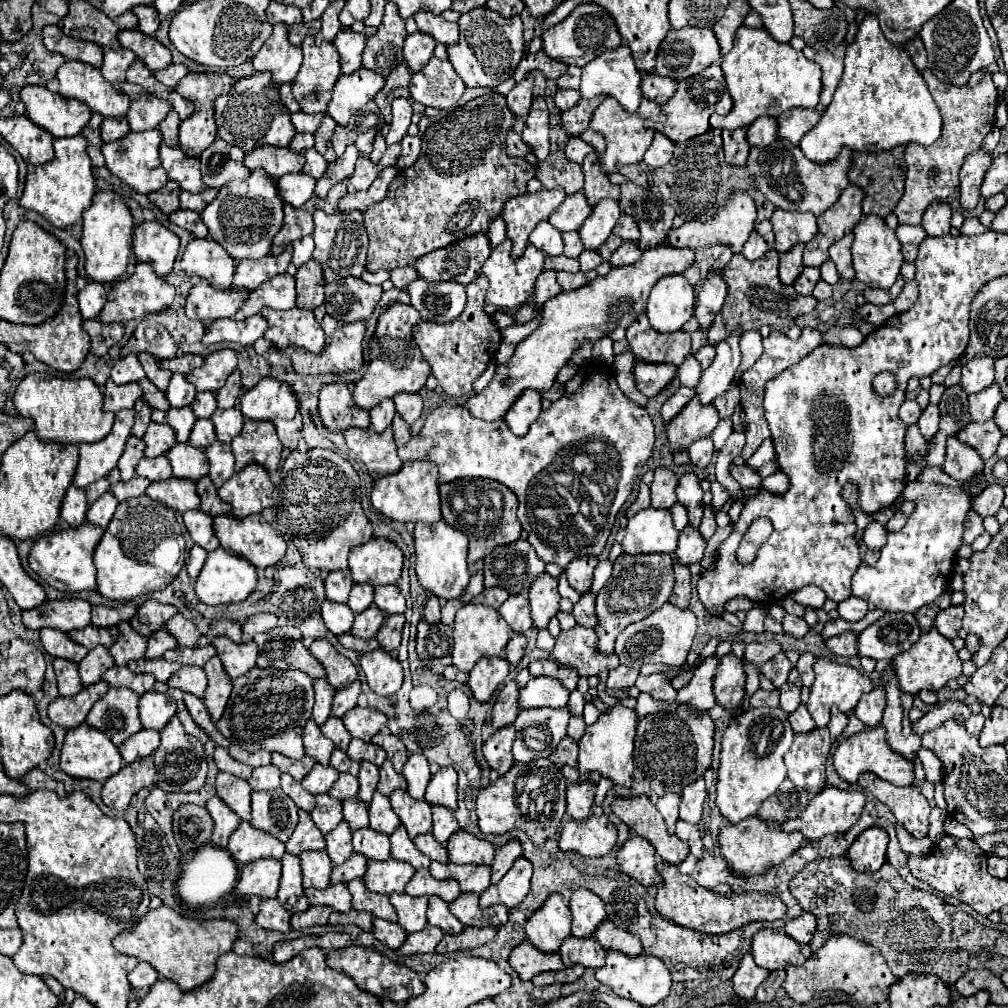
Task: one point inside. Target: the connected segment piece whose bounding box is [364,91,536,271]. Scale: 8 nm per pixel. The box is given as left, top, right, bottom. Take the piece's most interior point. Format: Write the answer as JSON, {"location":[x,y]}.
{"location":[464,175]}

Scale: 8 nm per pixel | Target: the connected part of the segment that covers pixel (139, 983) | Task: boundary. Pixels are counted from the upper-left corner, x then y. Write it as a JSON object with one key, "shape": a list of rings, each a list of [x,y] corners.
{"shape":[[[138,963],[138,967],[134,971],[128,973],[128,981],[132,987],[142,989],[142,987],[152,987],[158,981],[158,973],[152,965],[148,963]]]}

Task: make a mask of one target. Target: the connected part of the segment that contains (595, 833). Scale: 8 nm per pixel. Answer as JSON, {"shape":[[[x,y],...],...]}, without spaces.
{"shape":[[[590,815],[588,821],[562,821],[560,849],[578,851],[586,857],[602,857],[616,845],[616,825],[606,817]]]}

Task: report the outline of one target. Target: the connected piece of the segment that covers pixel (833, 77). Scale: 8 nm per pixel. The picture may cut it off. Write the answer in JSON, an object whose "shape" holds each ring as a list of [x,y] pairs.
{"shape":[[[842,41],[834,51],[830,51],[830,53],[818,53],[816,49],[812,49],[812,47],[804,47],[802,49],[802,53],[810,59],[810,61],[814,61],[814,63],[818,63],[822,69],[824,69],[824,75],[822,75],[822,95],[820,95],[820,103],[818,103],[818,109],[824,109],[826,105],[830,105],[830,101],[832,101],[832,95],[834,95],[834,91],[836,91],[836,87],[838,87],[838,83],[840,83],[840,77],[842,77],[842,69],[844,69],[844,65],[842,65],[842,61],[844,61],[844,53],[846,53],[846,41]]]}

